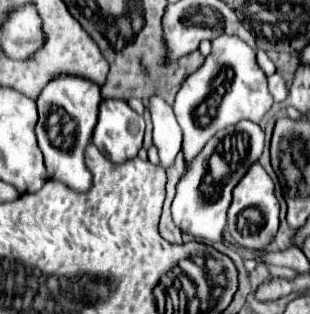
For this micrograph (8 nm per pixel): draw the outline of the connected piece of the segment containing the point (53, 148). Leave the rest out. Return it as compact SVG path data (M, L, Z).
M59 77L51 81L39 95L39 121L37 121L37 141L45 157L45 167L49 179L61 181L69 189L85 193L93 187L93 175L85 165L85 147L91 143L93 129L97 125L99 113L99 87L81 77Z

